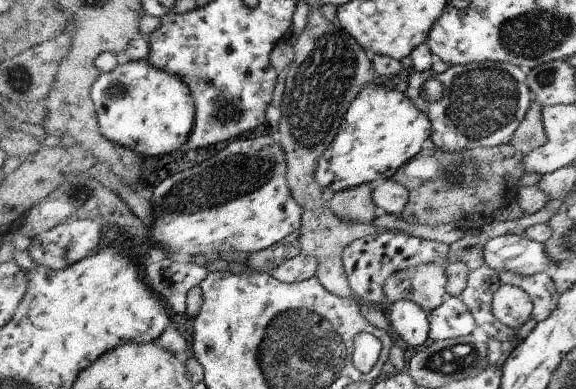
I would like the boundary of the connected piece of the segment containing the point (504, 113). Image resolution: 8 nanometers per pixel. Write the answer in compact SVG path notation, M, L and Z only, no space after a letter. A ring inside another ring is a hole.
M503 62L452 65L443 73L412 72L403 87L412 104L420 112L428 114L428 120L431 120L432 132L428 144L444 152L494 148L510 143L532 103L527 73L515 64ZM429 78L438 80L443 88L440 100L433 103L426 102L423 95L423 86Z

